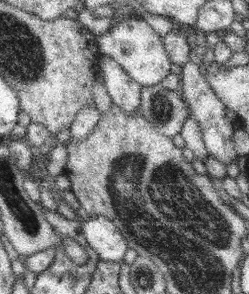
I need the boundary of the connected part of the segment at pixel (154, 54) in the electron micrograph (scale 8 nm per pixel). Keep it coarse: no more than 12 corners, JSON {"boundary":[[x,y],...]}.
{"boundary":[[140,17],[96,37],[141,86],[170,74],[163,38]]}

